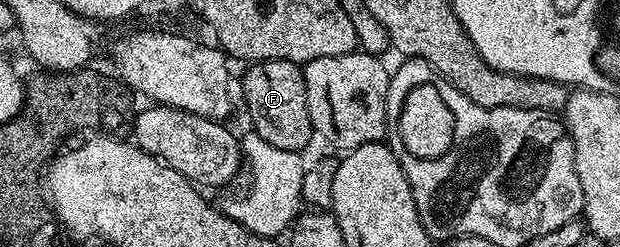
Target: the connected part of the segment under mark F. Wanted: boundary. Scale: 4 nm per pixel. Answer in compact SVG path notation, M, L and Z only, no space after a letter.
M261 60L248 68L251 69L243 76L243 104L251 119L250 127L269 146L302 153L313 137L302 67L288 60Z

